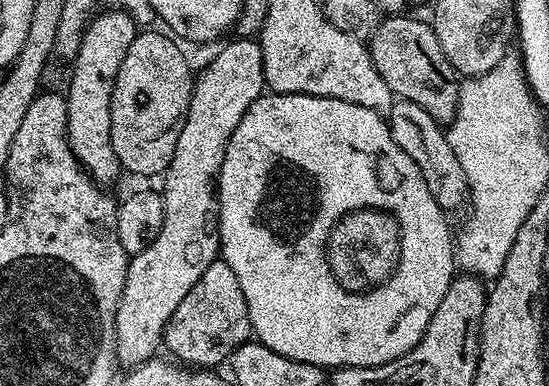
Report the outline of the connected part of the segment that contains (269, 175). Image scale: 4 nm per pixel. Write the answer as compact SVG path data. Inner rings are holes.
M270 92L255 103L251 103L239 127L235 127L235 135L231 135L227 143L227 155L223 159L223 167L217 180L217 215L221 231L219 253L227 267L235 271L239 287L243 287L243 299L247 299L247 311L251 315L256 340L279 355L287 355L287 359L322 367L375 367L391 363L407 355L407 351L411 351L419 343L419 339L423 339L423 331L427 331L427 323L431 323L435 307L443 303L443 295L447 295L447 287L451 287L455 276L455 237L452 232L449 234L450 218L428 191L419 167L392 138L389 122L382 114L367 107L359 107L355 103L343 103L343 99L312 97L302 93ZM372 205L385 205L385 209L393 209L393 213L401 217L401 229L405 229L405 257L401 257L401 269L397 269L397 277L393 277L393 281L389 281L389 285L385 285L381 293L369 293L369 297L345 297L345 293L341 293L341 289L333 285L333 277L329 277L329 269L325 269L325 261L321 261L321 241L325 241L325 233L338 228L344 222L341 220L344 219L345 213L360 214Z

